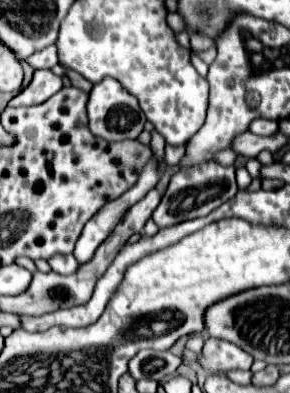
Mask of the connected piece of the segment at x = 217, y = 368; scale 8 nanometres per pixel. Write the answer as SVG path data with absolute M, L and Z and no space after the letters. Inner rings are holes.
M209 336L199 354L199 364L209 374L227 374L229 370L249 370L253 358L235 344Z

